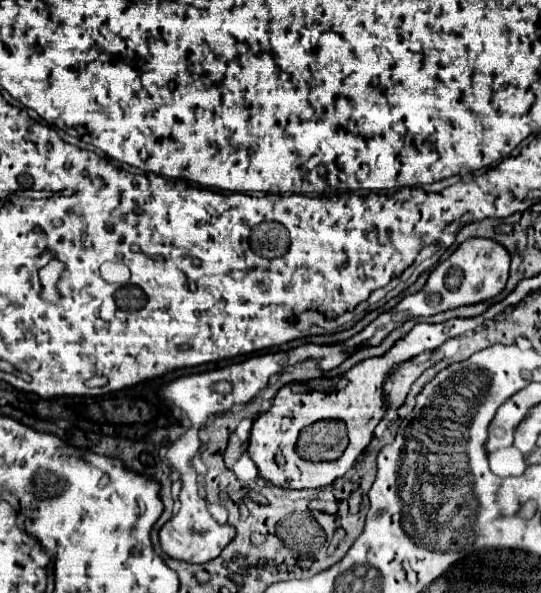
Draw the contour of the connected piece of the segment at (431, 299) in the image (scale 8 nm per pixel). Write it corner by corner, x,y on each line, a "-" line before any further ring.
469,238
457,246
457,250
437,264
437,268
429,274
427,284
417,292
409,294
401,300
401,324
415,316
433,316
437,312
445,312
463,304
475,304
487,298
497,296
507,282
511,256
497,240
489,238

